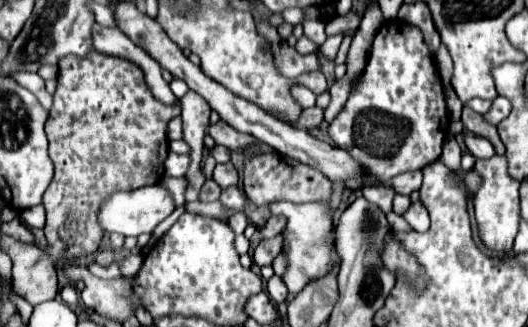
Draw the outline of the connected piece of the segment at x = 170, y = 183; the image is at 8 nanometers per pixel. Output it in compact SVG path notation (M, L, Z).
M165 176L165 178L161 180L161 184L163 184L165 190L171 192L173 202L175 202L177 208L179 208L181 204L185 204L185 196L183 196L183 192L185 192L185 184L187 184L185 178L169 178L169 176Z

